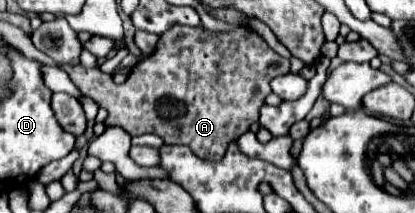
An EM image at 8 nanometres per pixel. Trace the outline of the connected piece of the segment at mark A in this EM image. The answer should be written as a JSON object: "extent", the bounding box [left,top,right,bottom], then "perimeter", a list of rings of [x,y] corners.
{"extent":[61,26,289,162],"perimeter":[[[173,26],[159,38],[155,52],[147,60],[139,62],[123,84],[115,84],[113,76],[103,74],[99,68],[83,68],[81,64],[61,68],[69,74],[71,82],[79,88],[81,94],[93,98],[101,108],[109,112],[105,126],[121,126],[131,136],[153,132],[161,136],[165,144],[189,146],[195,156],[217,162],[225,156],[229,142],[237,140],[249,130],[253,122],[259,120],[263,100],[271,94],[269,82],[275,76],[289,74],[289,60],[271,50],[267,42],[247,26],[239,26],[233,32]]]}

